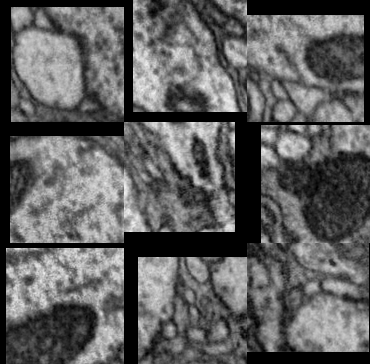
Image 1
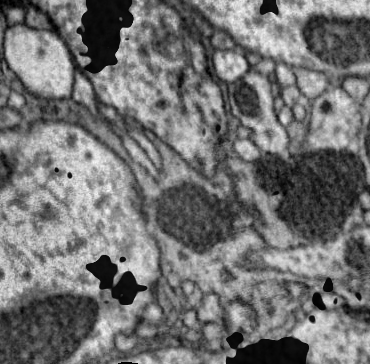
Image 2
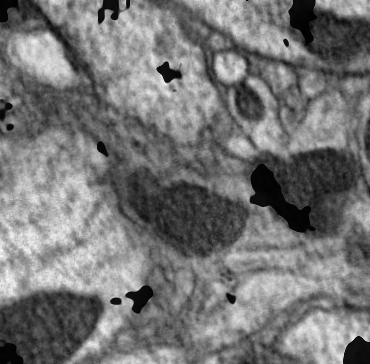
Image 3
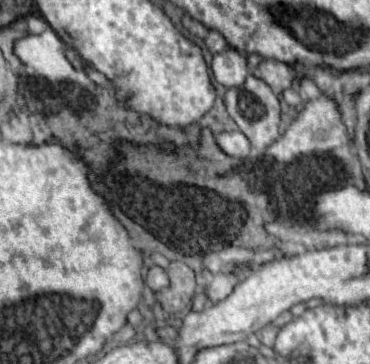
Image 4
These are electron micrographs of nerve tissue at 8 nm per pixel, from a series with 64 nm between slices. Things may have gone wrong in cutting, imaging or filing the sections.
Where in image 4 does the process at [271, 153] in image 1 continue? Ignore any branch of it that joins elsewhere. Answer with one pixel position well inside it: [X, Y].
[234, 143]

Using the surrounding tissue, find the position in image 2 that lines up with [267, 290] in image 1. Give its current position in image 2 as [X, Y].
[269, 302]

